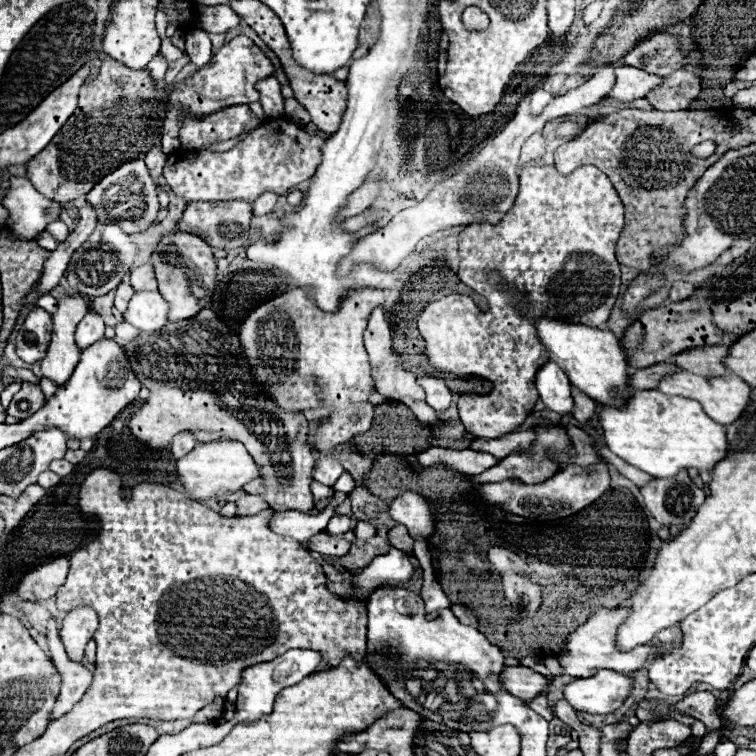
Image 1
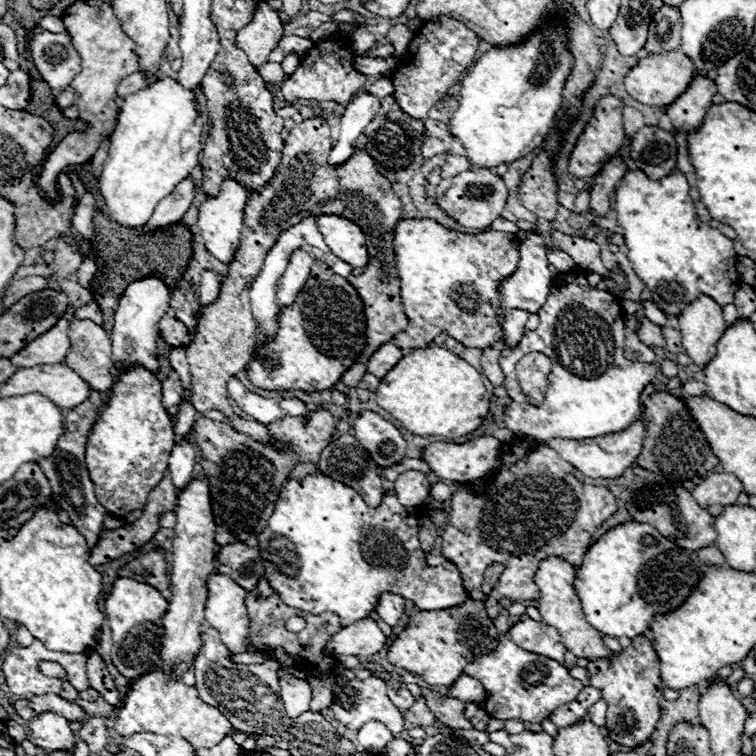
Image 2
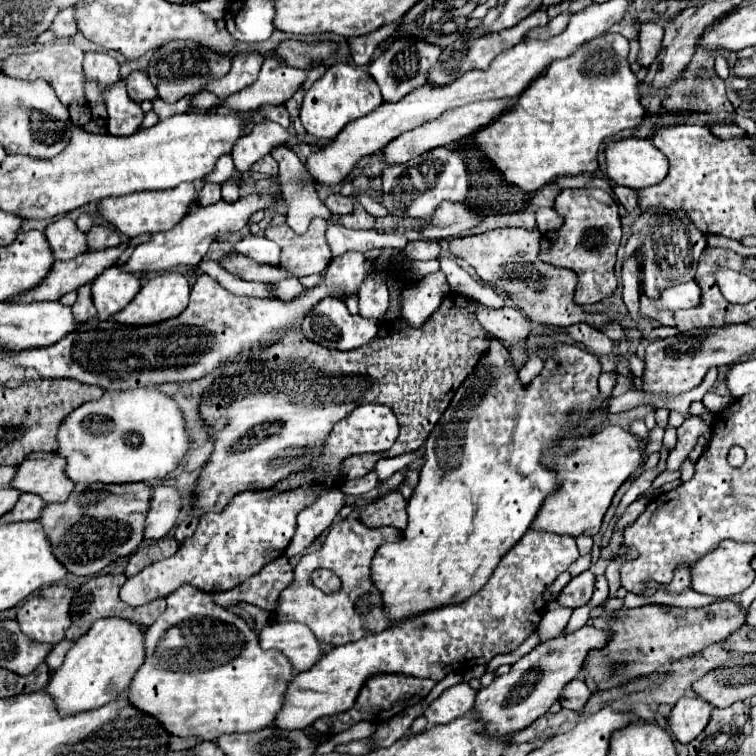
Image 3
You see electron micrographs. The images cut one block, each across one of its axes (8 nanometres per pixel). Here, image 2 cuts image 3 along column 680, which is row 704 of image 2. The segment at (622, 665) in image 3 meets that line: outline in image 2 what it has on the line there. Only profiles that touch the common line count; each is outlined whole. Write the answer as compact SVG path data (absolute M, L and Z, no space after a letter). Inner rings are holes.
M636 636L632 644L622 652L612 652L610 660L590 660L588 666L590 686L602 692L602 698L608 702L606 730L608 736L622 744L634 748L640 742L650 740L656 730L656 722L660 720L658 700L662 698L662 678L660 678L660 662L654 656L654 648L648 638Z

